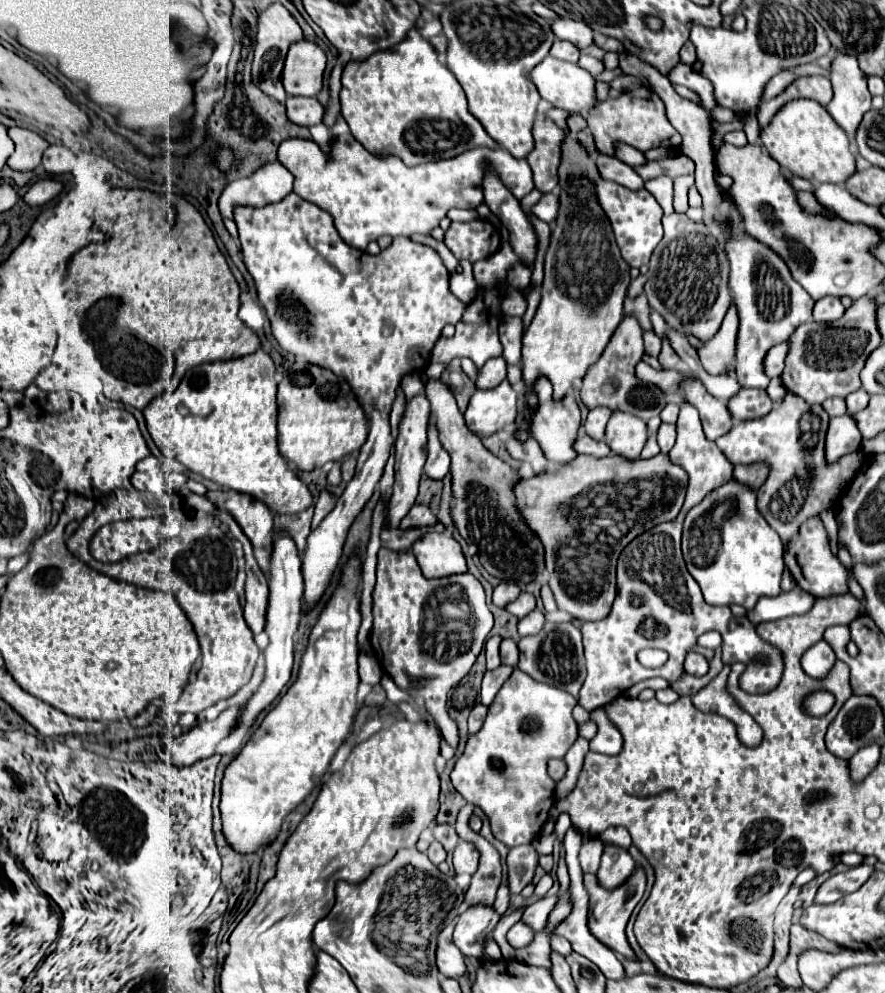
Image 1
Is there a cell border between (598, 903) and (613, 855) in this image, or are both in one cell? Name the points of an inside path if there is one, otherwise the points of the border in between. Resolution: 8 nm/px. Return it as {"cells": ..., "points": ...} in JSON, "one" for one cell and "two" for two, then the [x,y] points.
{"cells":"two","points":[[596,875],[598,886],[603,887],[607,891],[614,891],[617,890],[617,887],[622,887],[628,882],[637,867]]}

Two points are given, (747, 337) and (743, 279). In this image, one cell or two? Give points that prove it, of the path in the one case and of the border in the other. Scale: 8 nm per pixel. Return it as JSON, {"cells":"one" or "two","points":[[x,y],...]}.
{"cells":"one","points":[[747,308]]}

